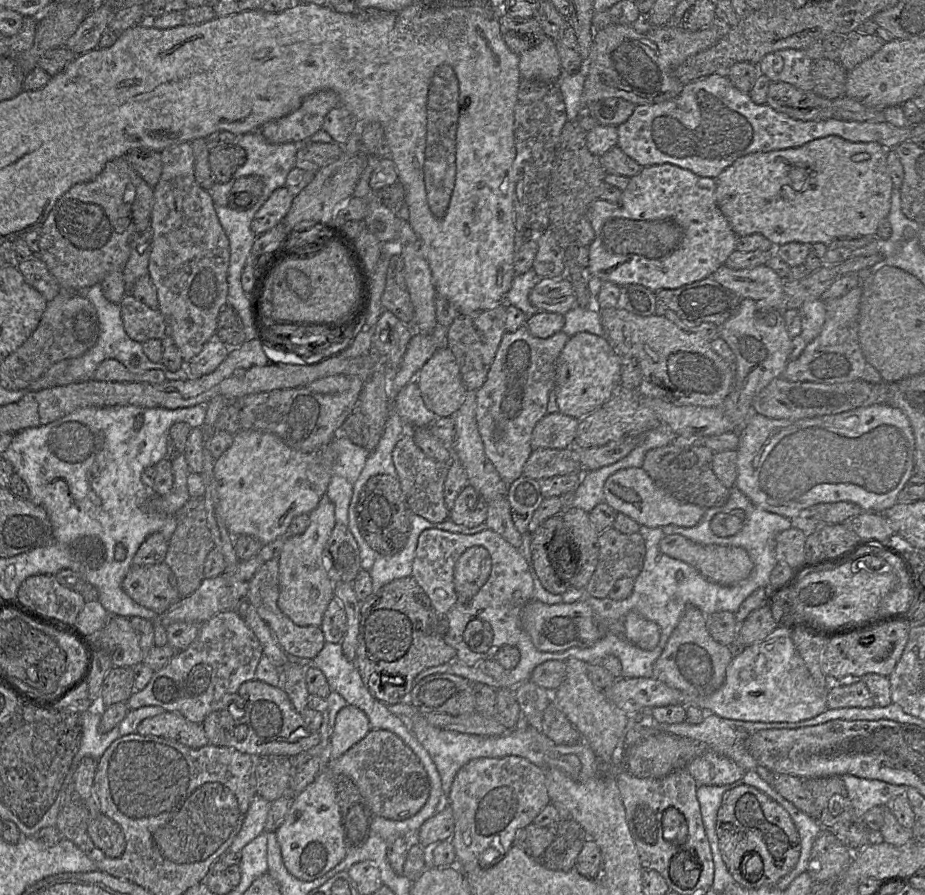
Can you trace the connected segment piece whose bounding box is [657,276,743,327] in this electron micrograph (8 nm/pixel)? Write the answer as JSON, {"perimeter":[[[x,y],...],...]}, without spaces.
{"perimeter":[[[711,276],[681,286],[677,289],[663,289],[657,292],[657,298],[664,302],[677,315],[689,324],[710,322],[720,327],[726,320],[735,315],[743,298],[723,287]]]}

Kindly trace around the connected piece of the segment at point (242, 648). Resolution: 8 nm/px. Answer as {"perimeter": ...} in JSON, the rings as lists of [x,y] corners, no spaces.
{"perimeter":[[[224,611],[214,615],[205,623],[201,624],[199,633],[196,639],[191,643],[191,645],[183,651],[177,652],[177,654],[160,670],[154,672],[150,682],[147,686],[141,691],[134,691],[130,698],[126,701],[129,710],[135,710],[144,706],[159,706],[164,708],[165,712],[178,712],[182,714],[189,721],[200,723],[204,721],[204,719],[211,713],[217,710],[224,708],[229,702],[234,698],[237,694],[239,687],[246,681],[255,679],[255,673],[257,669],[257,665],[260,659],[263,656],[262,646],[254,634],[254,632],[249,628],[246,624],[243,617],[236,611]]]}

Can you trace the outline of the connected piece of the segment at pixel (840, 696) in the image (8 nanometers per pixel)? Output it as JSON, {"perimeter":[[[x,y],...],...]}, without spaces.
{"perimeter":[[[862,679],[830,682],[827,692],[827,708],[870,708],[874,700]]]}

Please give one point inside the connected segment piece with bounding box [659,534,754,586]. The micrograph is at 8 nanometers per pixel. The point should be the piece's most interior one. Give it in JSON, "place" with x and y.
{"place":[726,565]}

